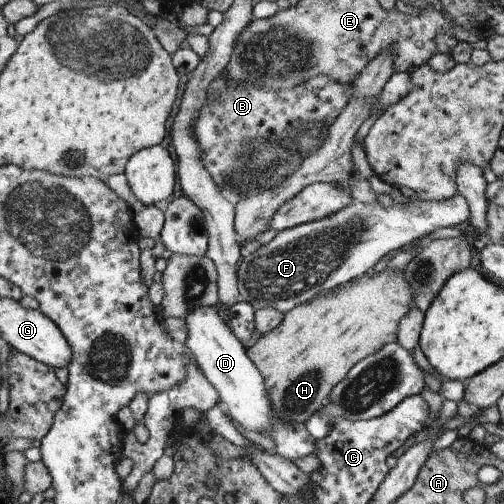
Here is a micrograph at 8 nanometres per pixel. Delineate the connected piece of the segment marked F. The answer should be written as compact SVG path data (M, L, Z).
M458 194L447 200L419 200L410 197L409 204L391 204L387 208L375 204L361 204L353 201L347 208L337 210L335 214L323 220L301 224L289 229L278 231L267 244L260 245L254 253L241 259L237 271L238 300L249 303L254 310L260 308L275 308L281 314L294 306L308 301L319 292L345 284L348 280L357 278L371 270L381 256L391 250L399 250L429 232L438 228L458 227L469 216L467 202Z

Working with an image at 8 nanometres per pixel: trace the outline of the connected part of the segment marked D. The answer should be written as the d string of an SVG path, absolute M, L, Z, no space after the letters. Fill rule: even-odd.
M214 306L193 307L185 316L187 337L183 345L192 352L193 358L202 375L213 385L219 396L219 403L231 422L239 424L245 430L253 430L273 440L273 450L283 460L295 462L307 454L315 452L315 439L306 431L304 424L289 424L271 412L271 402L265 392L261 373L247 356L244 346L233 336L228 325L221 320Z

